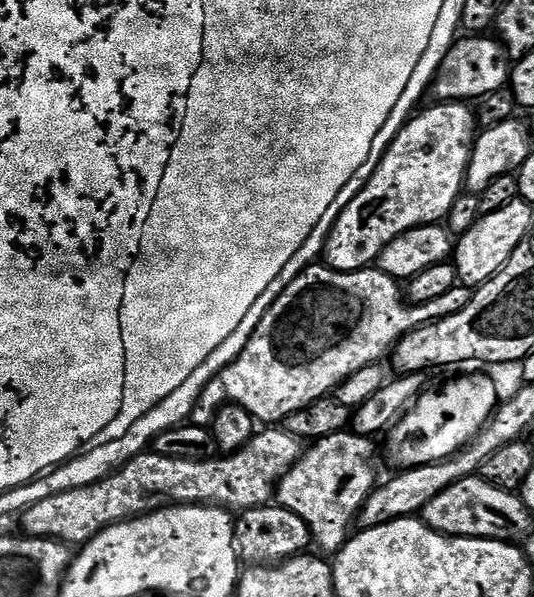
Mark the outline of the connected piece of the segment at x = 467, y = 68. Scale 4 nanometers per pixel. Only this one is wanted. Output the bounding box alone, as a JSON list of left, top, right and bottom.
[432,35,512,103]

